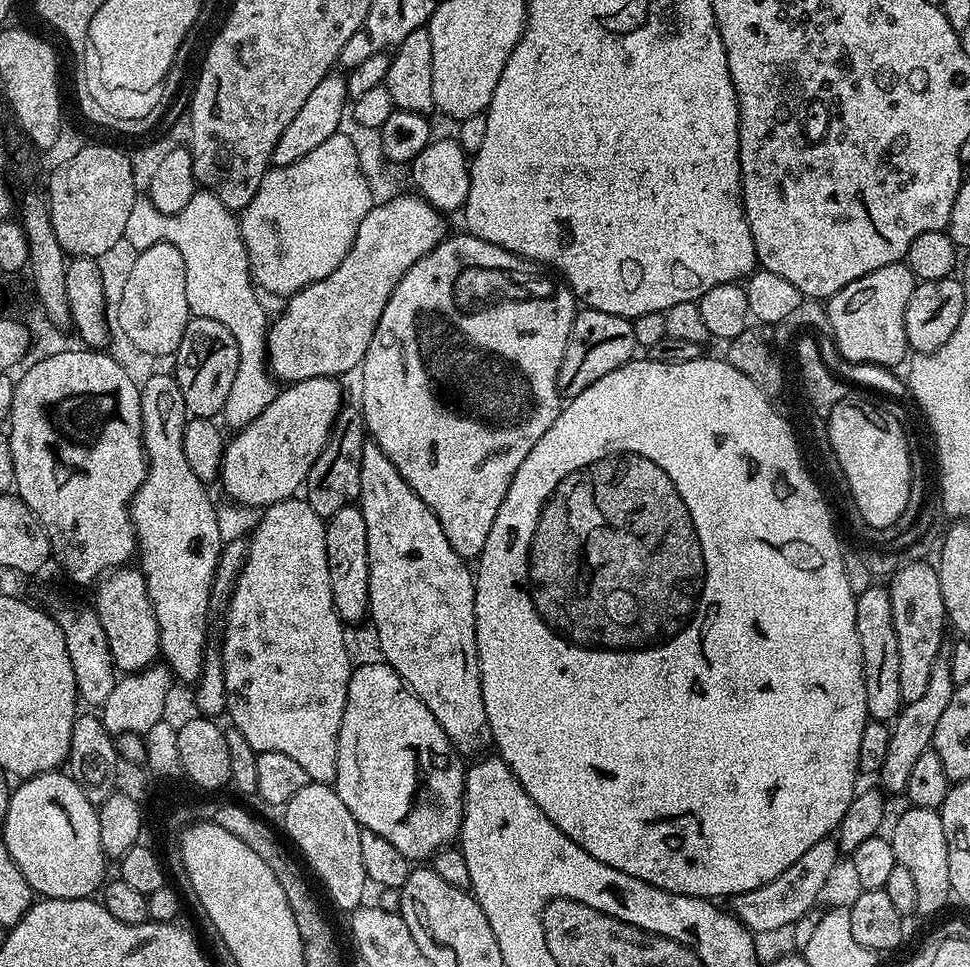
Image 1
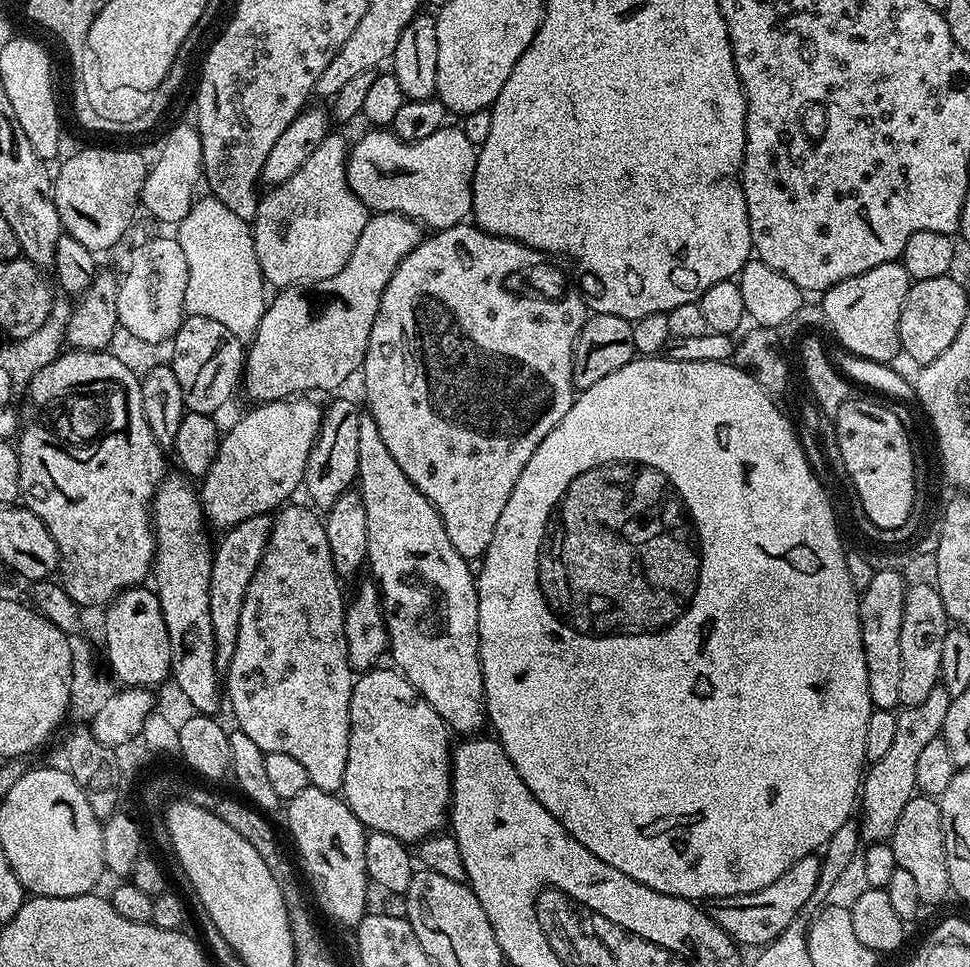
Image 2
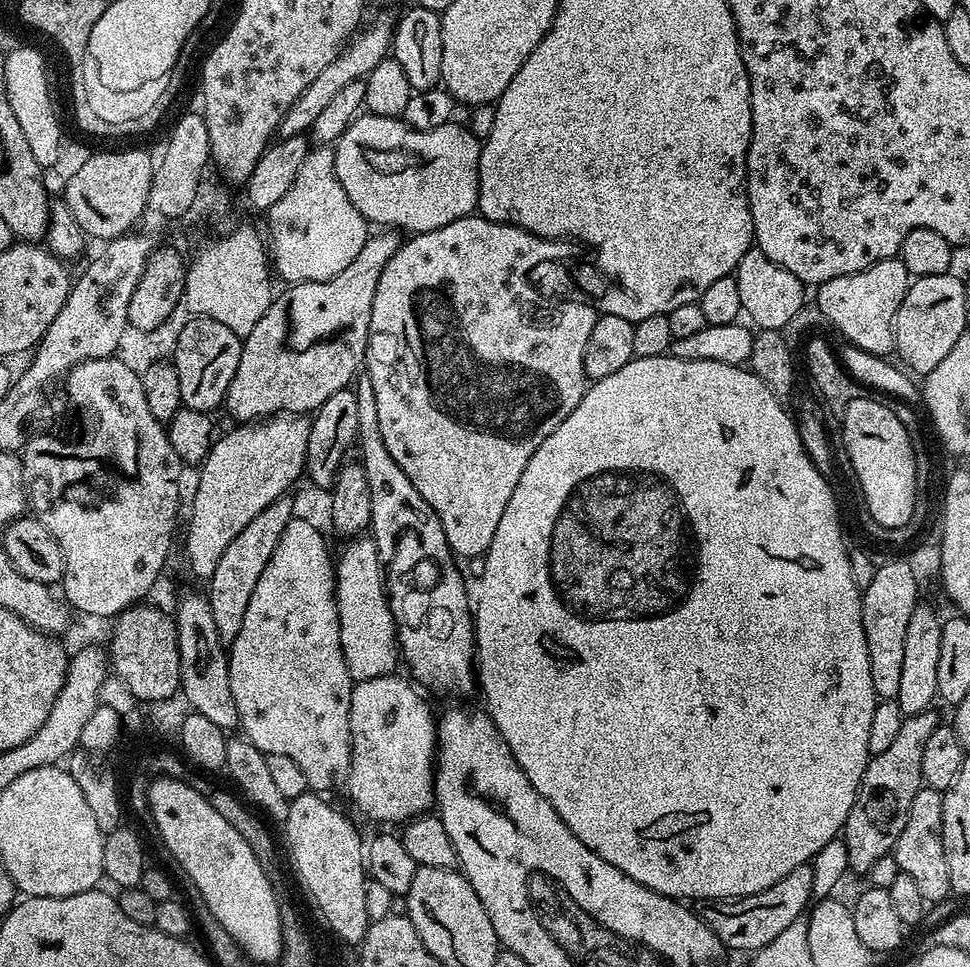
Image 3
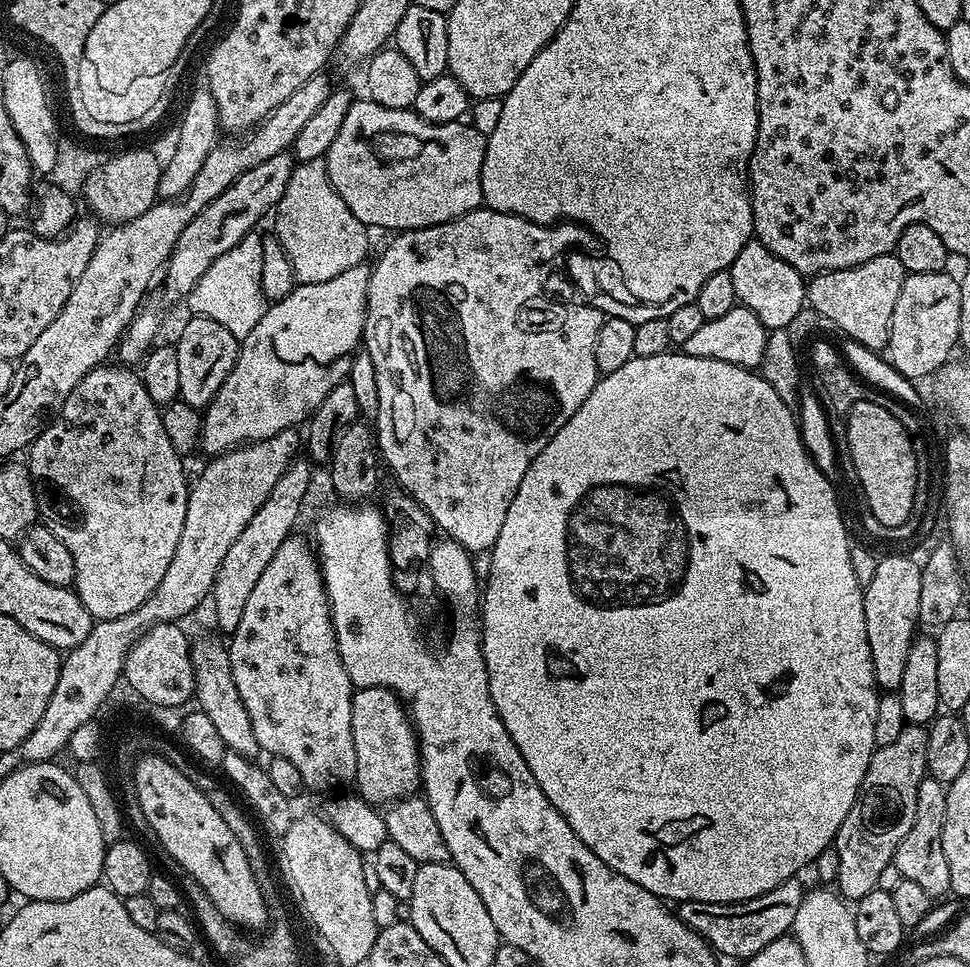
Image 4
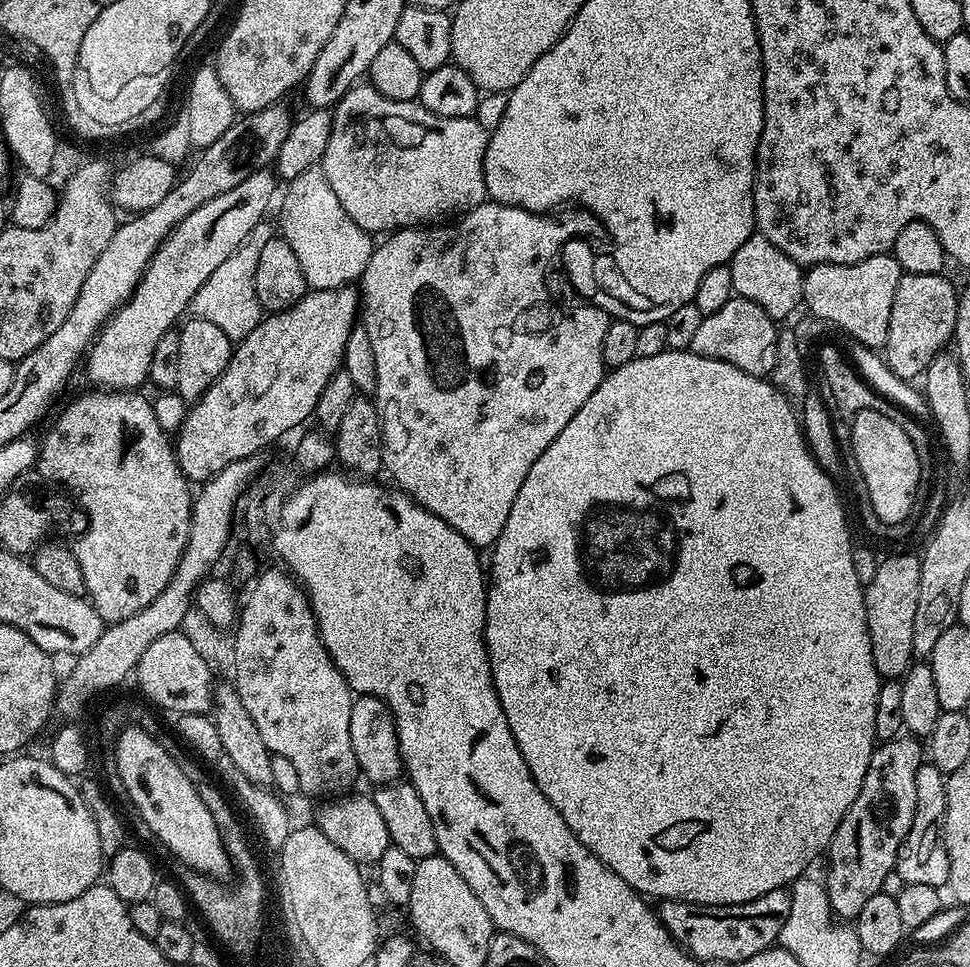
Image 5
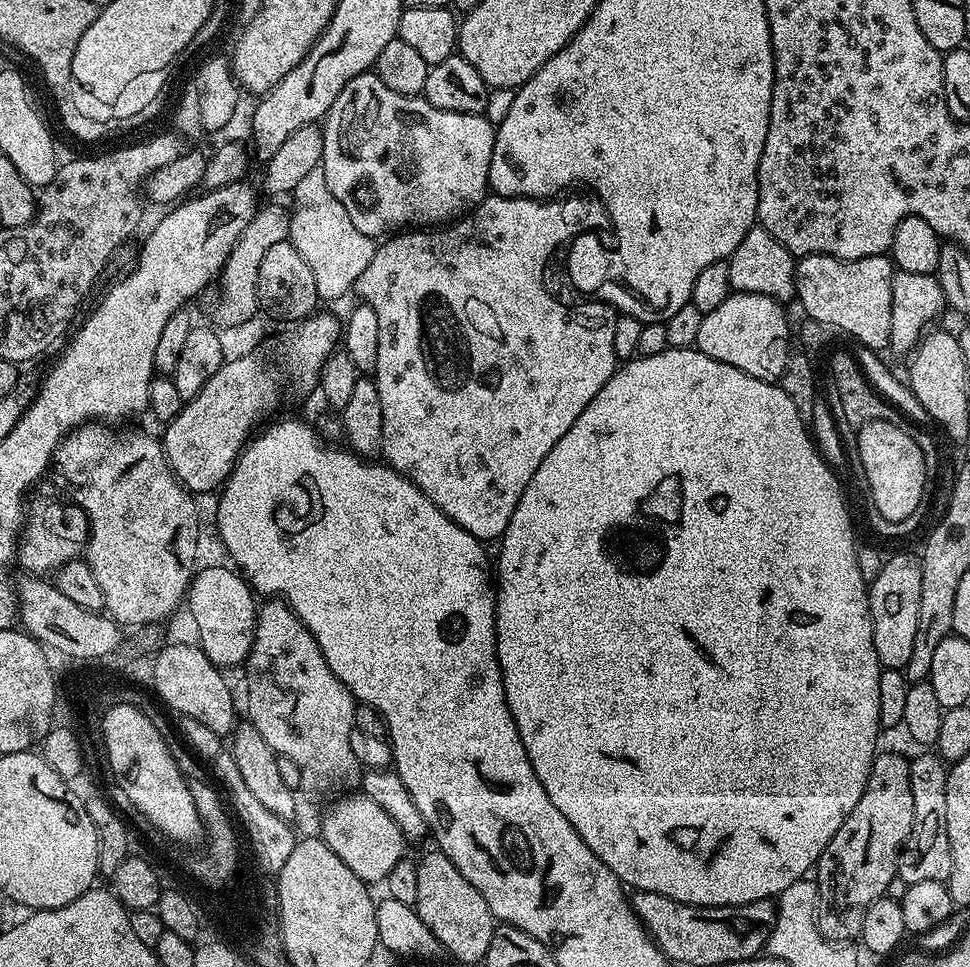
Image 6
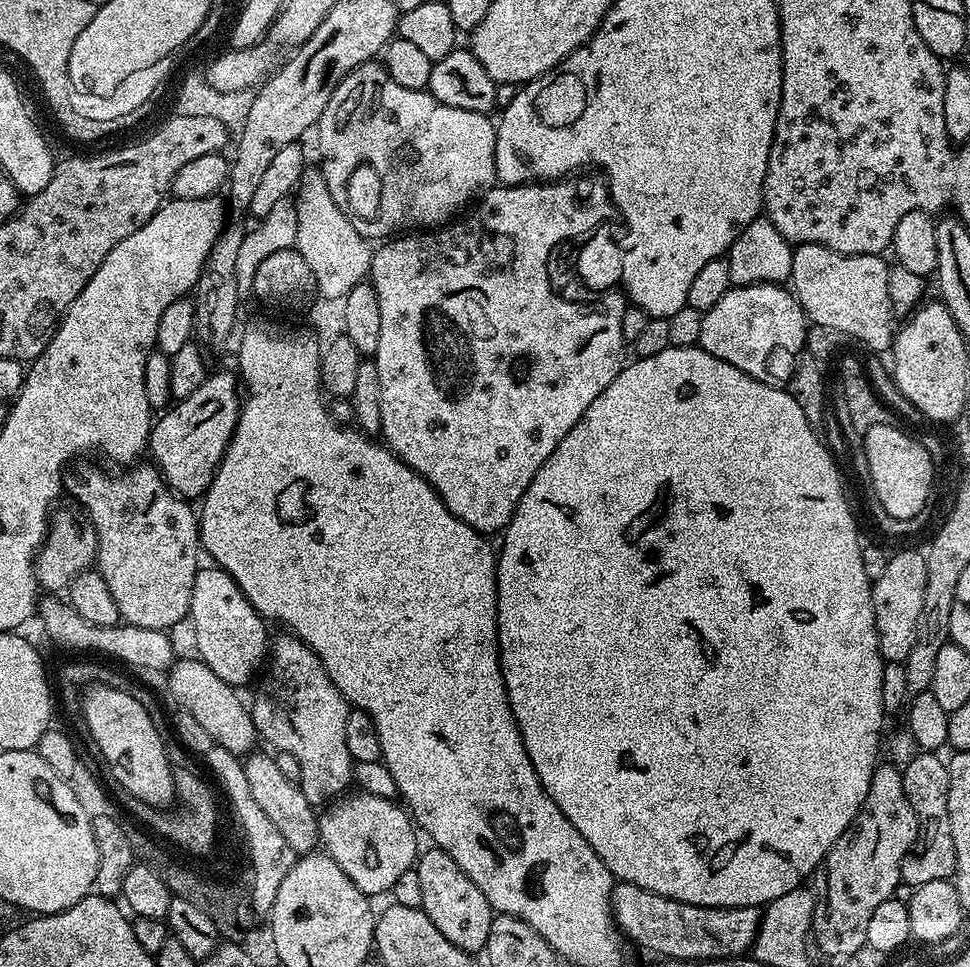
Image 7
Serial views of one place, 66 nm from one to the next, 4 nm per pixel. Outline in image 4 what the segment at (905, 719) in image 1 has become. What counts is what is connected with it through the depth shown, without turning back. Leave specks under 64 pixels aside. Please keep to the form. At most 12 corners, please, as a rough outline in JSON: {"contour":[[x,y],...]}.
{"contour":[[927,727],[873,752],[834,841],[845,901],[878,887],[914,826]]}

